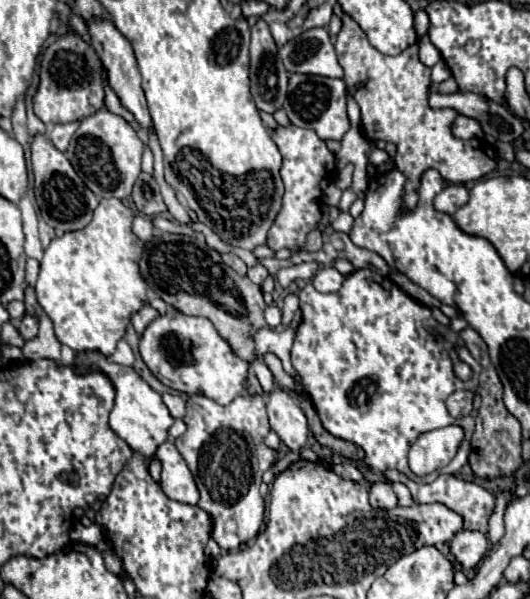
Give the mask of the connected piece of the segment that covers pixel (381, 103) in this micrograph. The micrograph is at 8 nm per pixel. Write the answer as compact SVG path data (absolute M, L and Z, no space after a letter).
M343 17L343 29L337 35L335 51L339 65L345 69L343 81L347 85L367 81L363 89L355 93L355 101L361 107L361 123L367 139L391 141L397 145L397 169L407 177L401 211L413 211L417 205L417 191L421 177L427 169L435 169L447 183L477 181L497 167L497 151L483 139L457 139L453 135L453 121L459 115L455 109L431 109L427 105L427 85L431 69L417 57L417 43L397 57L379 53L367 41L361 27Z

